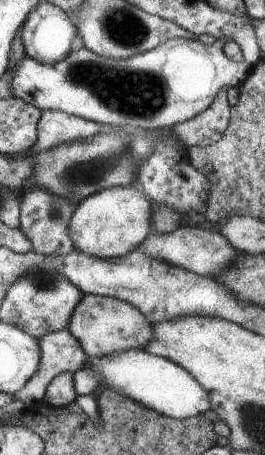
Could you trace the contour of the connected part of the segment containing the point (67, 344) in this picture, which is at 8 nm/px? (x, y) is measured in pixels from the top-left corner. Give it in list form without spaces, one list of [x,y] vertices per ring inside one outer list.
[[[66,328],[47,333],[38,341],[40,361],[36,373],[28,378],[23,393],[28,407],[42,402],[44,390],[58,373],[74,373],[84,367],[87,355]]]

